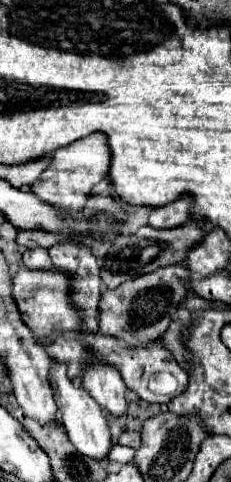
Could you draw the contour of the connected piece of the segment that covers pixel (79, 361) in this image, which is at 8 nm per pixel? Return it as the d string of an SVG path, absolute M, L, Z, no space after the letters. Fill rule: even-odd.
M63 333L63 335L57 335L55 341L51 341L49 345L45 345L45 351L49 353L49 357L51 357L53 361L67 365L67 377L69 377L71 381L81 381L81 377L83 377L83 373L87 371L87 367L93 367L93 365L97 365L97 363L107 363L107 365L111 365L111 367L115 367L115 369L121 373L125 385L127 385L133 393L137 393L137 397L141 397L141 399L145 399L145 401L169 403L175 395L183 393L183 391L187 389L189 373L175 361L173 353L161 343L161 339L153 341L151 345L143 345L143 347L139 347L139 349L125 349L125 347L117 341L117 337L109 337L109 335L103 335L103 333L79 333L79 335L75 335L75 333ZM159 373L171 373L171 375L179 381L177 389L175 389L171 395L157 395L157 393L153 393L153 391L149 389L149 381L151 381L153 377L157 377Z

